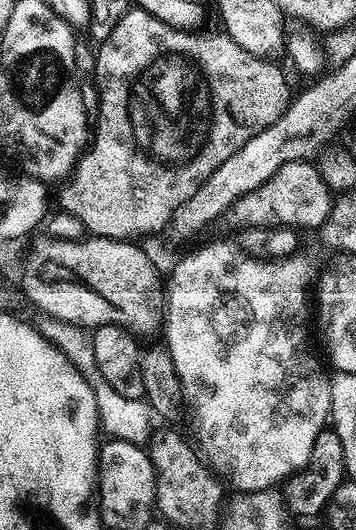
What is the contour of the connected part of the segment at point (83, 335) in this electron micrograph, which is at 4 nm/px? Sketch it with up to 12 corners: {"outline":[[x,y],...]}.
{"outline":[[49,321],[47,337],[94,392],[99,429],[144,446],[147,401],[118,396],[94,364],[87,329]]}

